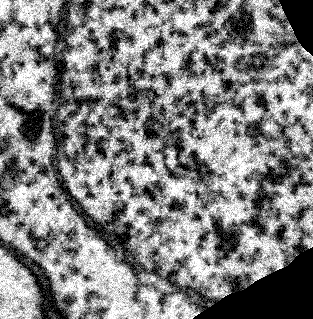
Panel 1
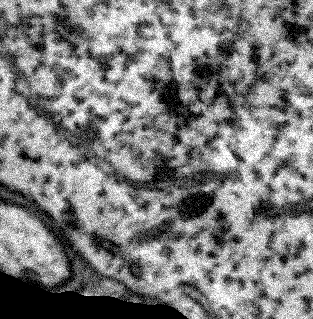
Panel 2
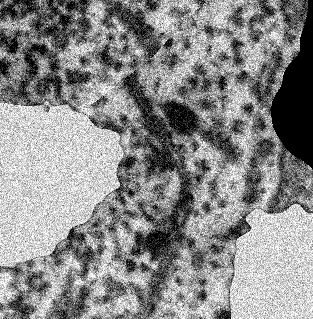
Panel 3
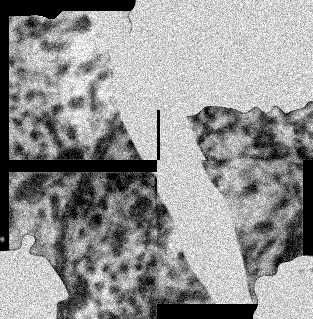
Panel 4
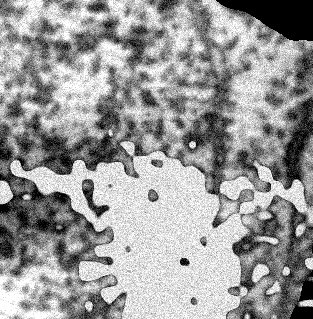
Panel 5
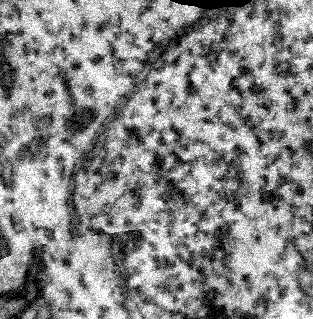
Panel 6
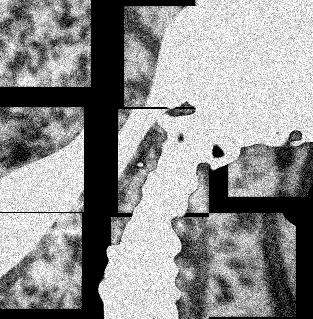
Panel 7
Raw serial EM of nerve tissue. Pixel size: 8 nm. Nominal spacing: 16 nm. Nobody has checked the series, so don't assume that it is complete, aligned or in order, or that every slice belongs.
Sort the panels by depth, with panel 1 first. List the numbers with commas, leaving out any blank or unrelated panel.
1, 5, 6, 4, 7, 2, 3

